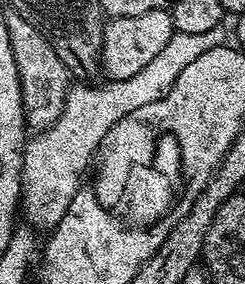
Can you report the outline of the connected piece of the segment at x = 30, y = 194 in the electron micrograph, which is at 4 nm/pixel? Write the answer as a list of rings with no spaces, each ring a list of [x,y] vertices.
[[[222,27],[208,29],[208,33],[175,31],[168,45],[164,45],[164,49],[160,49],[156,58],[144,65],[140,73],[115,79],[106,85],[110,87],[71,86],[60,117],[56,117],[56,121],[45,131],[37,132],[22,152],[20,211],[23,216],[26,214],[25,222],[35,232],[49,232],[62,220],[64,213],[68,213],[68,205],[72,205],[72,197],[76,197],[79,187],[82,186],[84,176],[97,156],[98,147],[104,141],[108,129],[112,129],[116,121],[128,117],[132,109],[140,109],[140,105],[152,105],[152,101],[163,99],[168,89],[172,89],[176,77],[184,73],[184,68],[191,61],[196,61],[200,53],[208,53],[208,49],[221,47],[227,42],[224,32]]]

